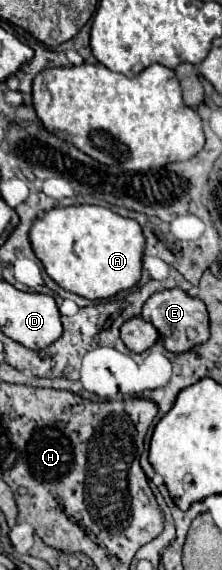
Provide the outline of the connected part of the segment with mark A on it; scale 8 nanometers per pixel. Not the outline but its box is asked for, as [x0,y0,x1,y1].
[28,206,144,300]

